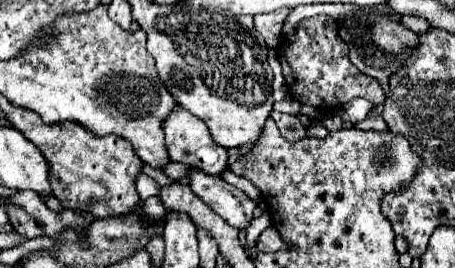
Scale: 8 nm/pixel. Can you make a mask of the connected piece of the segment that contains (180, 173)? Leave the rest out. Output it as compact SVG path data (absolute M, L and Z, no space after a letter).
M170 160L170 162L162 168L162 172L164 172L168 178L178 180L178 178L184 178L184 176L186 176L188 166L184 166L184 164L180 164L180 162L172 162L172 160Z

